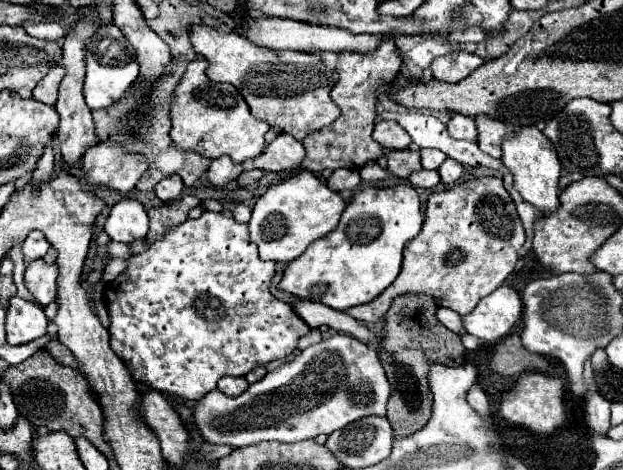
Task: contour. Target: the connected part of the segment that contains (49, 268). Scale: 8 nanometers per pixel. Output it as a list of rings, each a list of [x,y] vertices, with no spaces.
[[[42,258],[26,266],[24,274],[26,288],[42,306],[48,306],[56,298],[56,278],[58,278],[58,266],[48,264]]]

